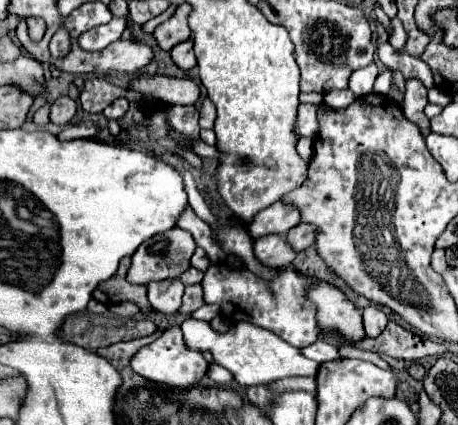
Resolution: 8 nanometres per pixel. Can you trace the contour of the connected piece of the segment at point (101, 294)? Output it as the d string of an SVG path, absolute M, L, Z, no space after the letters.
M123 258L119 264L119 270L115 272L113 278L109 278L107 282L103 282L95 292L93 298L105 306L113 306L119 302L135 302L145 314L151 312L151 306L147 302L147 294L145 294L145 286L135 286L127 282L127 270L129 270L129 258Z

